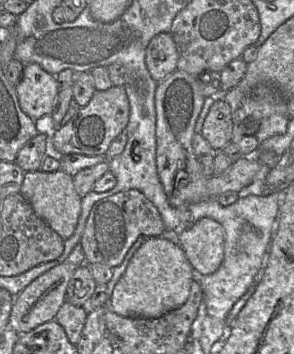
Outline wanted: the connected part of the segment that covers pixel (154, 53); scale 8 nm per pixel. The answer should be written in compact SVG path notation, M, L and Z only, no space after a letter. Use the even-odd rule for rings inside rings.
M169 32L159 33L150 40L146 48L145 63L157 83L177 70L177 62L177 47Z

